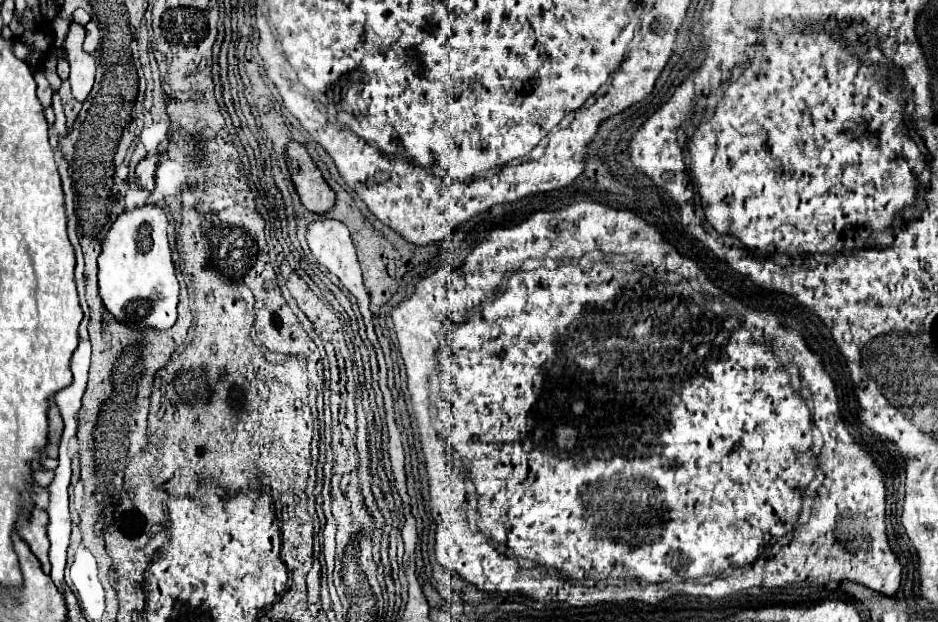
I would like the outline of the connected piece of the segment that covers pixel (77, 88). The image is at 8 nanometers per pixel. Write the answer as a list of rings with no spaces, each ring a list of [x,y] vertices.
[[[73,22],[73,26],[69,28],[69,34],[67,34],[63,46],[67,48],[67,58],[69,58],[69,66],[71,66],[69,82],[71,82],[73,96],[79,102],[83,102],[93,88],[97,60],[95,60],[95,54],[87,54],[83,50],[83,34],[81,34],[81,26],[77,22]]]

